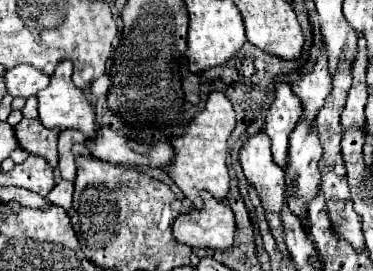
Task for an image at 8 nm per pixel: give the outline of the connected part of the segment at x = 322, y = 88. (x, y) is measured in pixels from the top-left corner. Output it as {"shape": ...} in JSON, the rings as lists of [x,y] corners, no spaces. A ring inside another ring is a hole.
{"shape":[[[322,46],[322,52],[306,76],[302,76],[298,82],[292,84],[292,90],[296,96],[300,96],[304,104],[304,112],[308,122],[316,118],[316,112],[322,108],[326,96],[330,94],[330,82],[332,76],[328,72],[328,58],[326,58],[326,46]]]}

